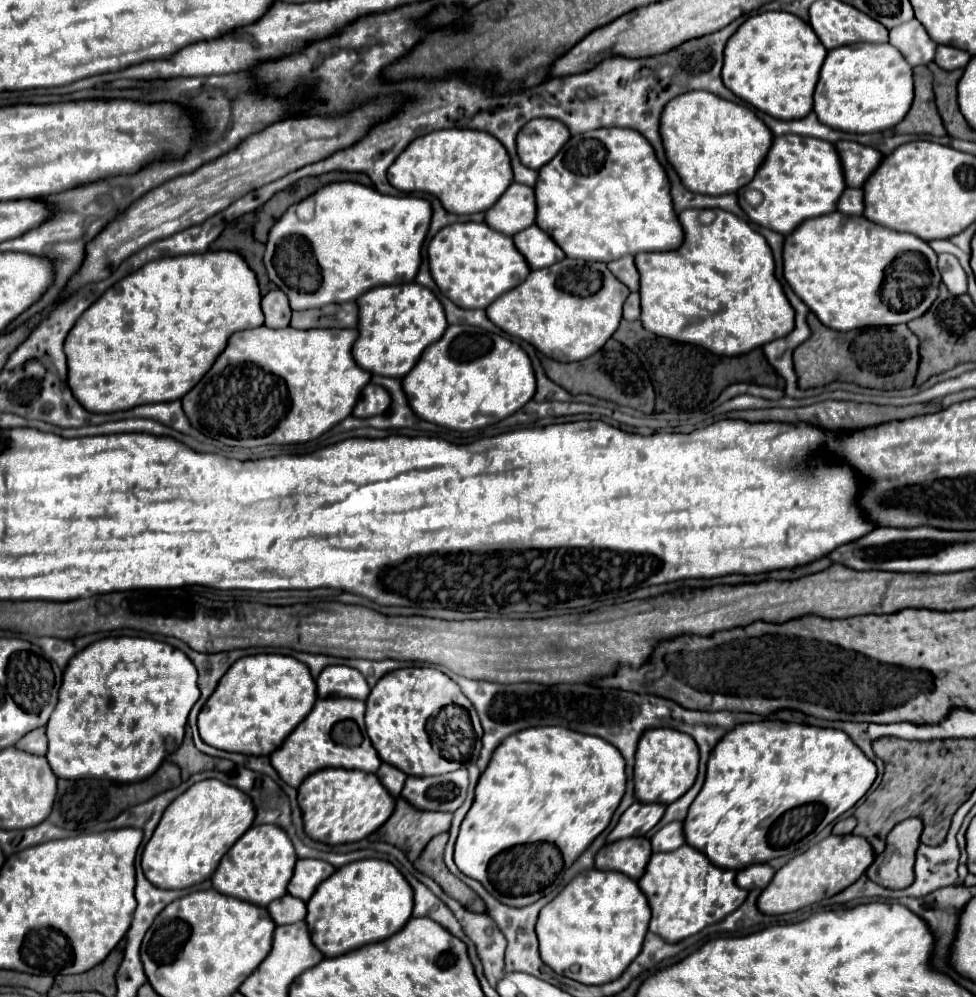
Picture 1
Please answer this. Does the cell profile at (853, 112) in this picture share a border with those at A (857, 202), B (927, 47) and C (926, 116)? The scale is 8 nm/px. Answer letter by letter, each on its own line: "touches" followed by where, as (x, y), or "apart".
A: apart
B: touches (901, 53)
C: touches (912, 101)

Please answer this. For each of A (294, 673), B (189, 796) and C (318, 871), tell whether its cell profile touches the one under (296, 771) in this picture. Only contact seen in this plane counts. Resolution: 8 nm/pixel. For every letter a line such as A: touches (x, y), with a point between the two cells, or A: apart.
A: touches (295, 728)
B: apart
C: apart

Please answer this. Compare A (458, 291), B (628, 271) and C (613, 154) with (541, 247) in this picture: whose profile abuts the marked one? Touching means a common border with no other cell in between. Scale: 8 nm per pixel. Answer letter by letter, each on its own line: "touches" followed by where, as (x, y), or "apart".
A: touches (520, 254)
B: apart
C: touches (551, 238)

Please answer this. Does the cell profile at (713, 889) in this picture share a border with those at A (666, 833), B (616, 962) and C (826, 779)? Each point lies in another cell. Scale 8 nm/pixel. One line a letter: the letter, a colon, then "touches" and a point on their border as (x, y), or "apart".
A: touches (669, 851)
B: touches (647, 903)
C: touches (709, 858)

